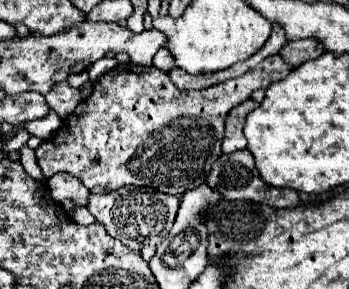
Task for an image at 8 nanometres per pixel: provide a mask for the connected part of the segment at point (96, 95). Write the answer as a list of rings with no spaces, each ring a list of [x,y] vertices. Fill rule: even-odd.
[[[275,54],[265,58],[257,68],[245,72],[241,78],[233,78],[205,90],[181,92],[169,80],[169,74],[155,66],[117,66],[113,72],[103,74],[95,82],[93,94],[87,100],[79,102],[73,114],[63,120],[63,126],[59,130],[51,138],[41,142],[41,146],[35,150],[37,162],[45,178],[57,172],[69,172],[77,176],[93,194],[113,192],[121,186],[133,184],[181,196],[183,192],[201,186],[209,176],[213,162],[221,156],[221,140],[229,110],[251,98],[255,90],[265,90],[271,82],[283,80],[289,72],[291,66],[285,64],[279,54]]]

